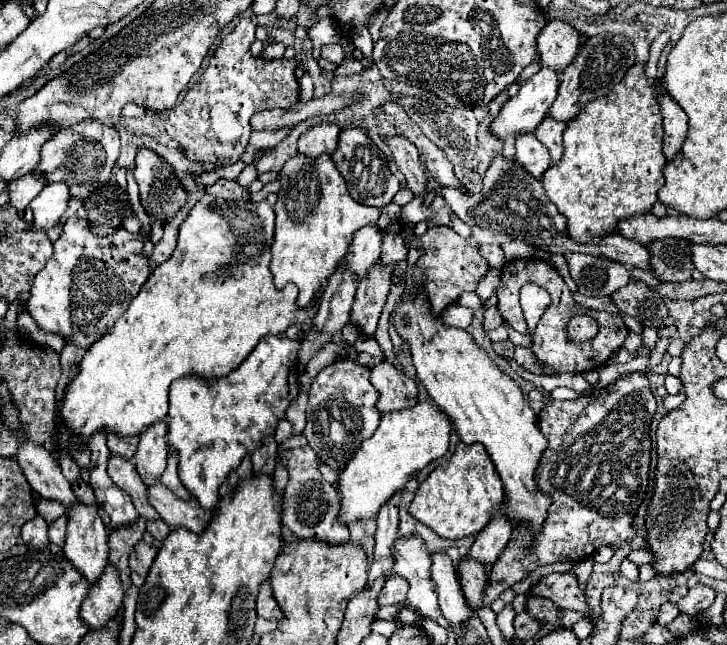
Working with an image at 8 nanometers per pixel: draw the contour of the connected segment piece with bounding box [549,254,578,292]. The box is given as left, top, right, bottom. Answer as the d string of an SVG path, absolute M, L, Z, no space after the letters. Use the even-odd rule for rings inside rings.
M551 254L550 256L549 262L552 267L562 276L570 291L576 292L578 288L570 276L565 256L563 254Z

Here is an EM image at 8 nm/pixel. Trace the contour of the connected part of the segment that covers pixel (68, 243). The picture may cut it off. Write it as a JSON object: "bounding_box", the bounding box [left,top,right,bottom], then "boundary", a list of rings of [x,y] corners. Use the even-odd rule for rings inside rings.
{"bounding_box":[28,216,148,348],"boundary":[[[70,216],[62,236],[54,242],[54,254],[48,266],[34,278],[28,314],[42,330],[72,340],[80,348],[88,348],[116,324],[148,280],[148,258],[142,256],[142,246],[140,236],[124,228],[110,236],[94,236],[84,218]]]}

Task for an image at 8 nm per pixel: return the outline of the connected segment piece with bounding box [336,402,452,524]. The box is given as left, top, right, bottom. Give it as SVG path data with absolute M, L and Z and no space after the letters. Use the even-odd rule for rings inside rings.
M418 402L412 408L382 414L376 432L362 442L358 452L340 472L338 492L342 496L342 508L338 518L346 524L352 520L372 518L382 504L396 492L404 490L404 484L414 478L432 460L442 458L450 448L450 418L430 402Z

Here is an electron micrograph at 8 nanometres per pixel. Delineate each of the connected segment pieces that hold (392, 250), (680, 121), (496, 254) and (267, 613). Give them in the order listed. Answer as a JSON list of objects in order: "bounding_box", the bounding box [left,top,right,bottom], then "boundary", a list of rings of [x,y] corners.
[{"bounding_box":[382,234,408,264],"boundary":[[[384,234],[382,238],[382,262],[384,264],[398,264],[402,258],[406,258],[408,250],[404,244],[402,234]]]},{"bounding_box":[658,80,688,160],"boundary":[[[662,80],[658,82],[658,86],[660,86],[660,92],[664,94],[664,96],[658,96],[658,102],[662,106],[662,118],[664,118],[664,146],[662,146],[662,152],[664,152],[666,160],[672,160],[678,154],[678,150],[682,148],[682,142],[686,140],[688,116],[678,106],[678,102],[674,102],[674,98],[664,90]]]},{"bounding_box":[480,244,506,268],"boundary":[[[482,244],[480,246],[480,252],[484,254],[484,258],[488,260],[488,266],[490,268],[502,268],[504,266],[504,262],[506,262],[506,258],[504,258],[504,252],[502,252],[502,248],[498,246],[498,244]]]},{"bounding_box":[256,582,284,620],"boundary":[[[264,582],[260,586],[258,598],[256,598],[256,612],[258,612],[258,616],[262,616],[266,620],[280,620],[284,616],[278,602],[272,596],[272,588],[268,582]]]}]

